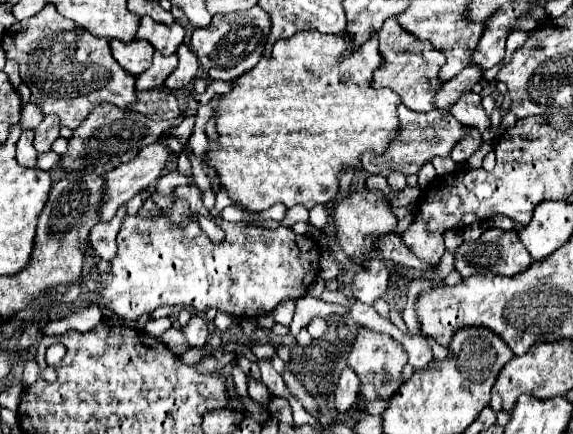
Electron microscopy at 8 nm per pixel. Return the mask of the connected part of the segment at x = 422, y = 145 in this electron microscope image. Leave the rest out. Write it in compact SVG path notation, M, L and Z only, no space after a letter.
M399 105L399 123L401 123L399 137L393 139L393 143L383 155L367 153L361 157L363 169L383 177L387 177L389 171L401 171L405 175L417 173L423 167L423 163L429 163L433 157L437 155L449 157L455 143L459 143L459 139L463 139L463 135L473 129L473 127L461 127L461 123L457 123L457 119L453 119L453 115L445 111L433 109L429 113L417 113L417 111L409 111L405 105Z

